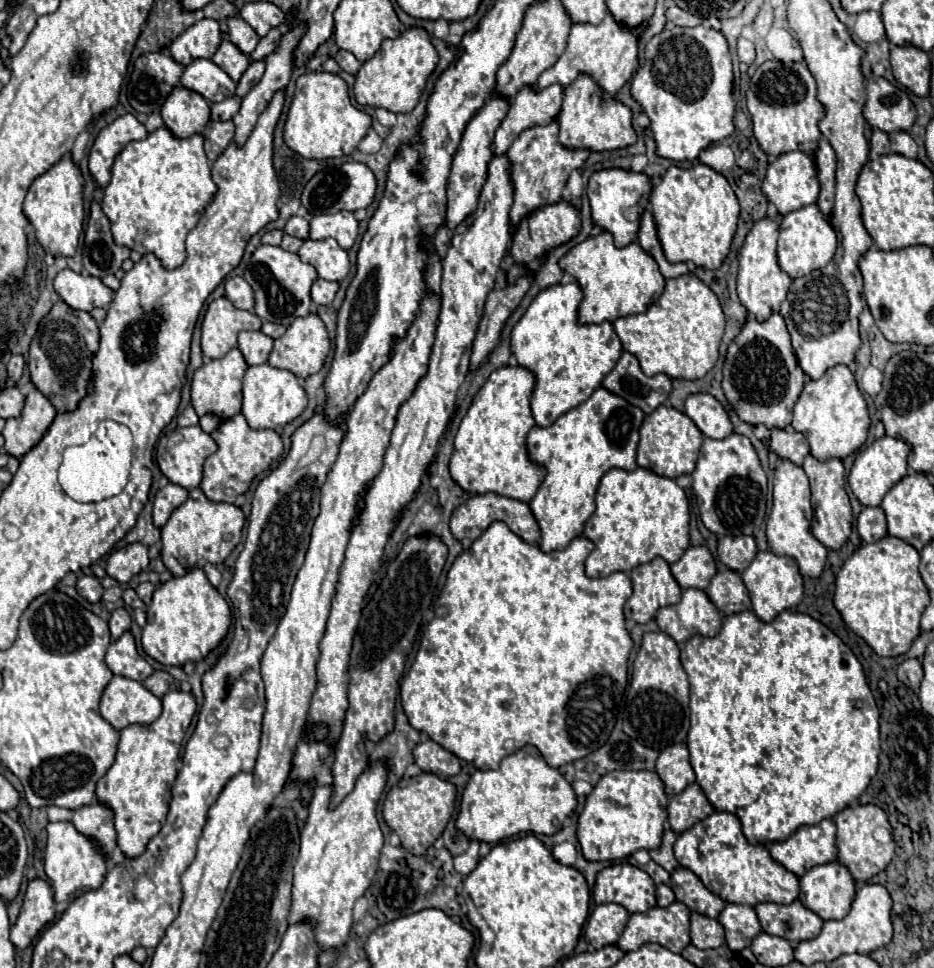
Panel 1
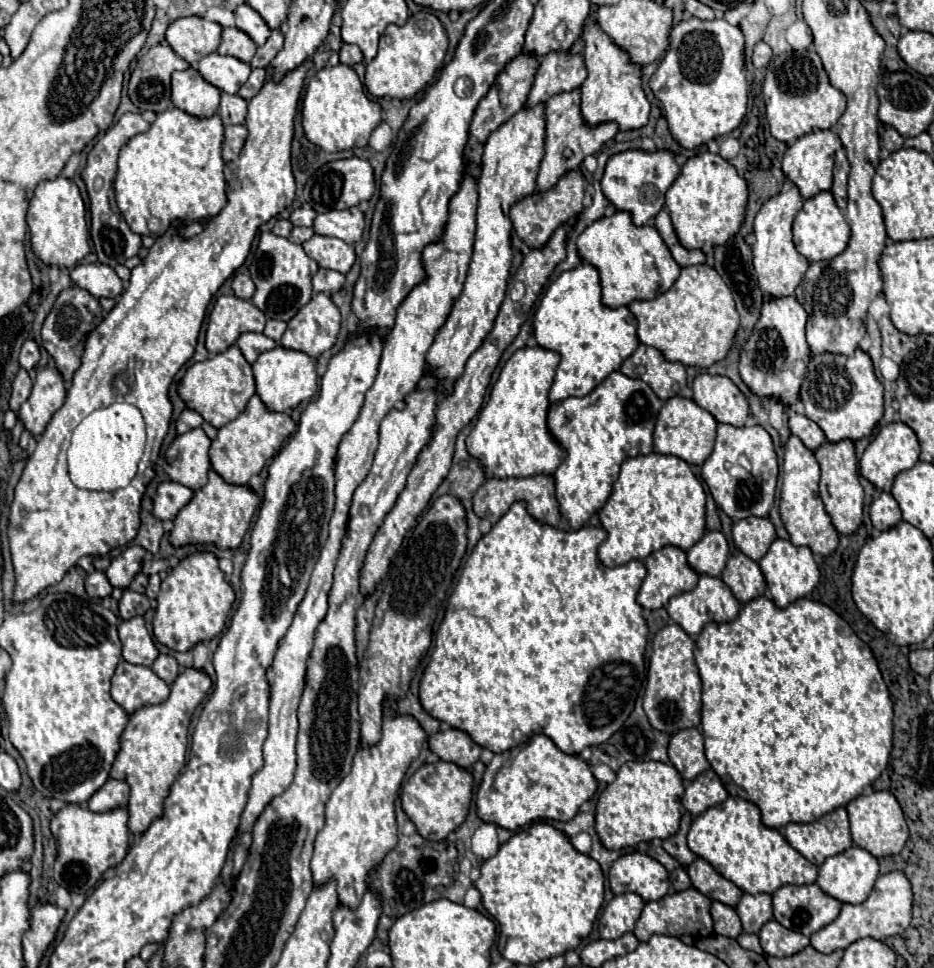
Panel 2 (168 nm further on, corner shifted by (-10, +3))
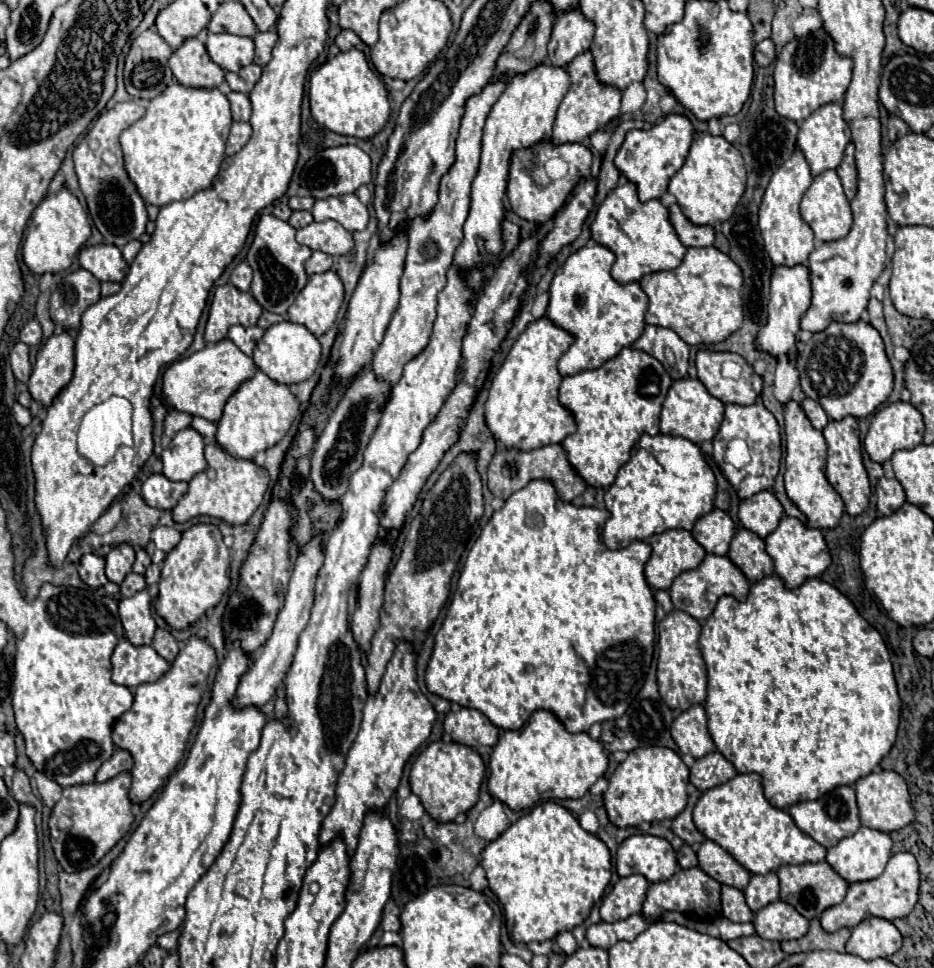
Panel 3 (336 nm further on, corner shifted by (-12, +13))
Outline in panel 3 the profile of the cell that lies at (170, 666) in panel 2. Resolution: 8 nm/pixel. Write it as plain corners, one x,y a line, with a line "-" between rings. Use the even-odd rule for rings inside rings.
156,629
156,635
152,639
152,647
168,661
172,663
172,659
178,655
180,651
180,643
172,637
172,633
168,633
166,629

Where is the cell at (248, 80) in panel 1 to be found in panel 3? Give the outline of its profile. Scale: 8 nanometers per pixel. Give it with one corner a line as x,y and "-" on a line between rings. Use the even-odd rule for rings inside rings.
252,63
248,67
242,67
238,73
232,73
232,71
226,73
226,83
232,91
248,95
252,91
252,87
256,85
256,81
260,79
260,73
262,73
262,69

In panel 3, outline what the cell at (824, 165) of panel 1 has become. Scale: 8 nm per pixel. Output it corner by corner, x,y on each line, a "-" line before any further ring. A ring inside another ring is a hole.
848,143
846,153
844,153
844,159
842,159
842,163
840,163
840,167
838,167
836,171
838,171
840,179
842,179
846,197
848,197
848,199
854,199
854,195
856,195
856,187
858,187
858,171
856,171
854,145
852,145
852,143

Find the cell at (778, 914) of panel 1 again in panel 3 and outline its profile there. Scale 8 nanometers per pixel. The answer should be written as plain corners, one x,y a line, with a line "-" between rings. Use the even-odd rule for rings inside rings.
826,861
804,863
804,865
782,865
778,869
778,877
780,877
780,899
790,903
806,919
820,917
824,909
838,905
846,897
850,885

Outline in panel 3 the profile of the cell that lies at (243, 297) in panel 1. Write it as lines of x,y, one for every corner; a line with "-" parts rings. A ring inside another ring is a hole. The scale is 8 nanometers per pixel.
240,263
236,265
236,269
232,271
230,283
240,289
240,291
250,291
250,283
252,283
252,269
248,263

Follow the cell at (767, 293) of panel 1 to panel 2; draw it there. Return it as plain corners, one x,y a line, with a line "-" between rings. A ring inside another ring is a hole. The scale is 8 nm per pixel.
786,187
784,191
780,191
776,197
768,199
762,209
758,211
756,219
754,219
754,245
752,245
752,253
754,253
754,269
756,269
756,277
758,277
758,287
764,295
768,297
788,297
794,295
794,289
798,287
802,275
808,269
808,261
794,249
792,243
792,221
796,217
796,213
802,209
804,199
800,197
798,189

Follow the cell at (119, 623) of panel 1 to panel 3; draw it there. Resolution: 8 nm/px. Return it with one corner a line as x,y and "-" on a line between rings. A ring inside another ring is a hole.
128,573
124,583
120,585
120,595
122,597
132,597
134,593
142,591
146,587
146,581
144,581
144,575
138,575
138,573

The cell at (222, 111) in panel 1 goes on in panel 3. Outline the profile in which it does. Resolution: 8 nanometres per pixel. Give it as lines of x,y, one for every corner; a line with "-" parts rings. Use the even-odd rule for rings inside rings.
230,91
228,93
228,101
232,105
232,115
234,115
234,121
248,121
250,119
250,99
248,95
244,93
234,93

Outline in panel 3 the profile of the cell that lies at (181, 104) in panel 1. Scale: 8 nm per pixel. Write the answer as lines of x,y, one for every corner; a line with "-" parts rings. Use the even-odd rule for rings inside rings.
188,37
170,57
170,69
178,83
188,87
220,87
224,69
218,67
198,37

